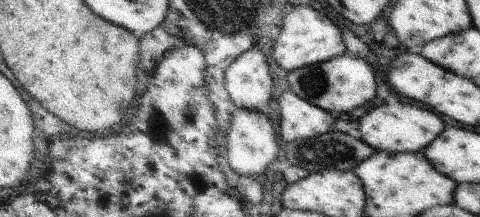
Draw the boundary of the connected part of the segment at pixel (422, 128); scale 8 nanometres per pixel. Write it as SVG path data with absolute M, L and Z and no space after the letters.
M402 103L383 104L383 106L377 106L361 118L357 134L363 142L366 142L375 151L419 153L441 134L444 127L445 124L443 124L441 116L437 116L425 107L419 108L417 105Z

